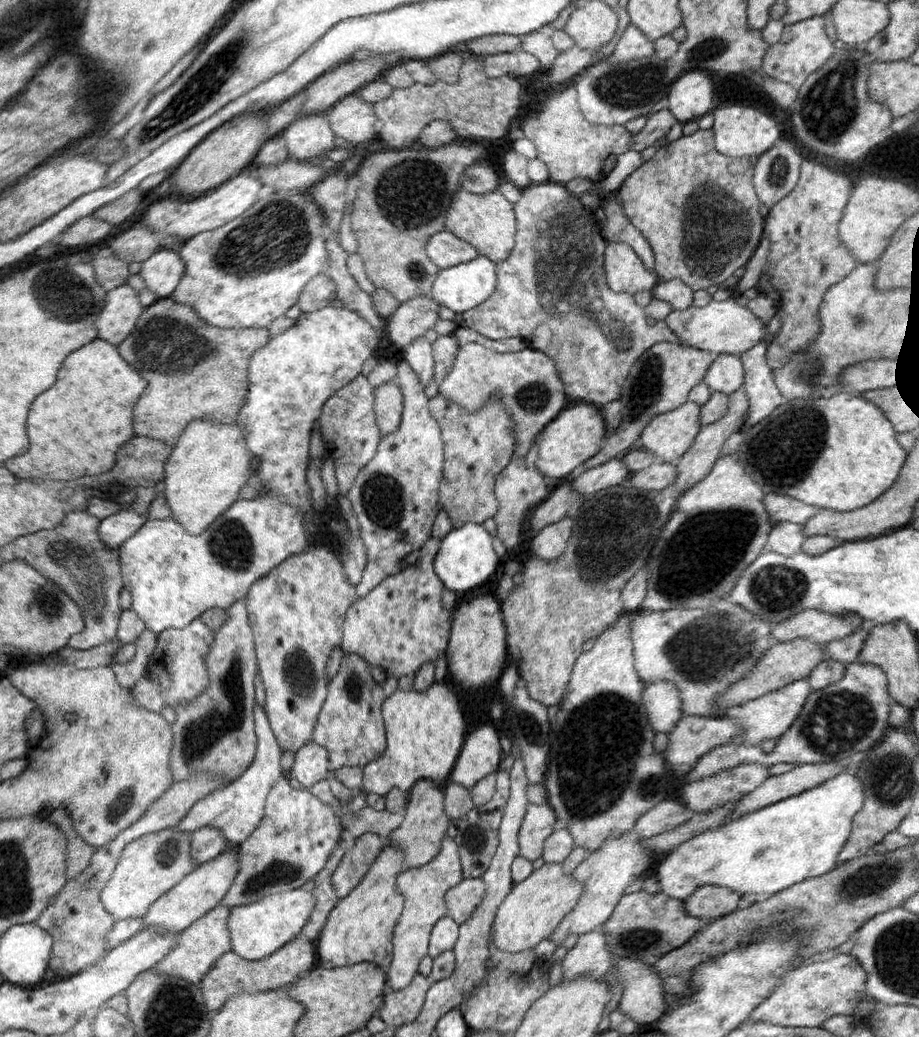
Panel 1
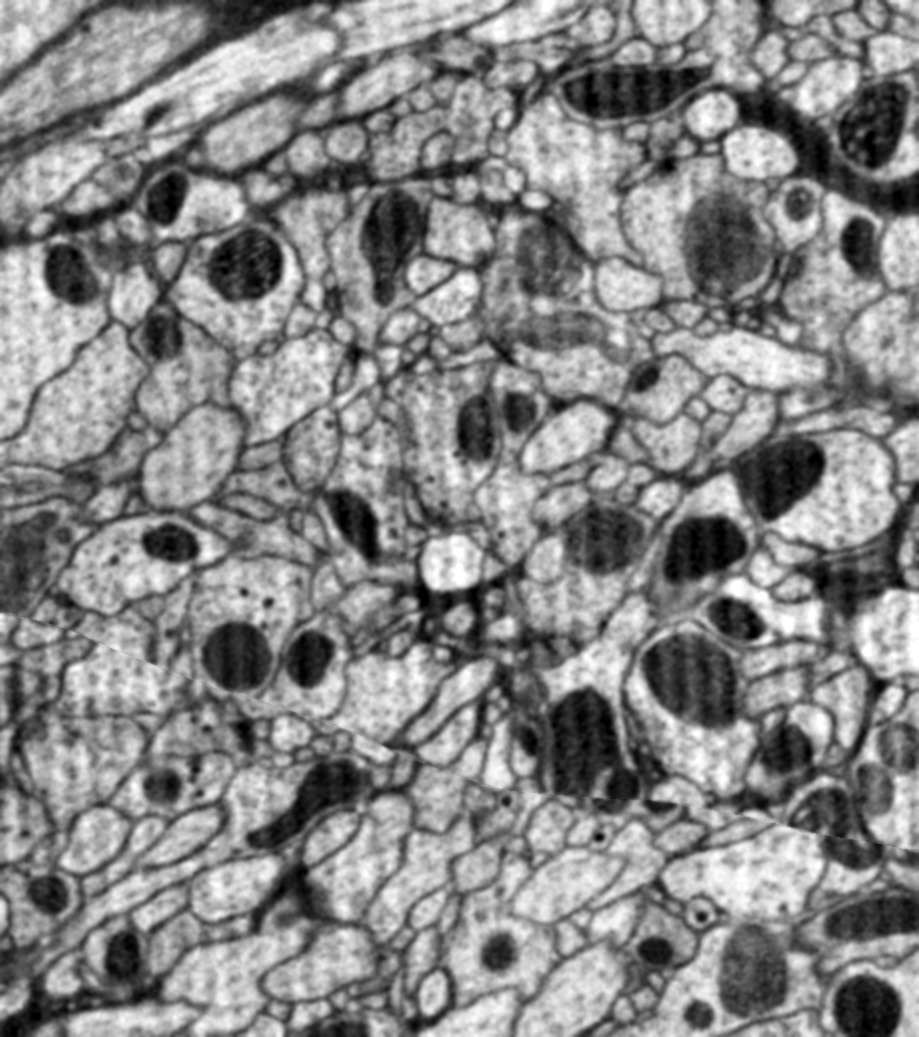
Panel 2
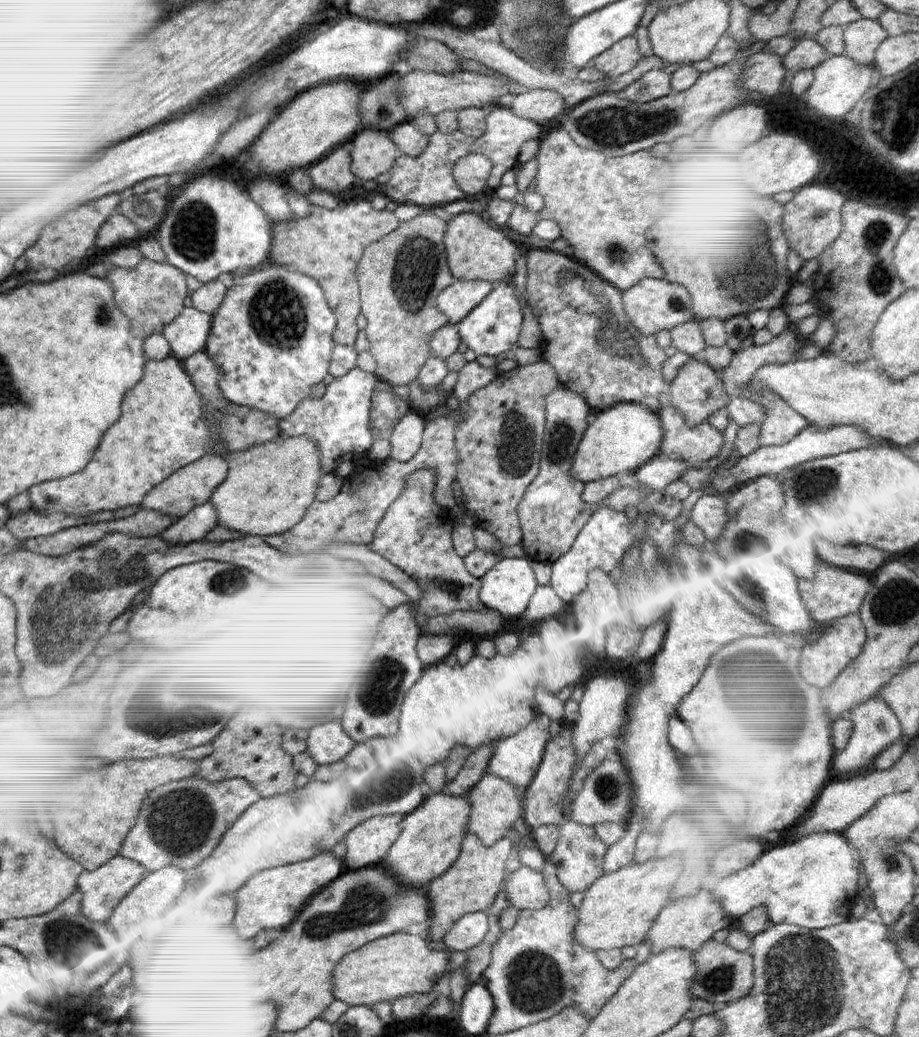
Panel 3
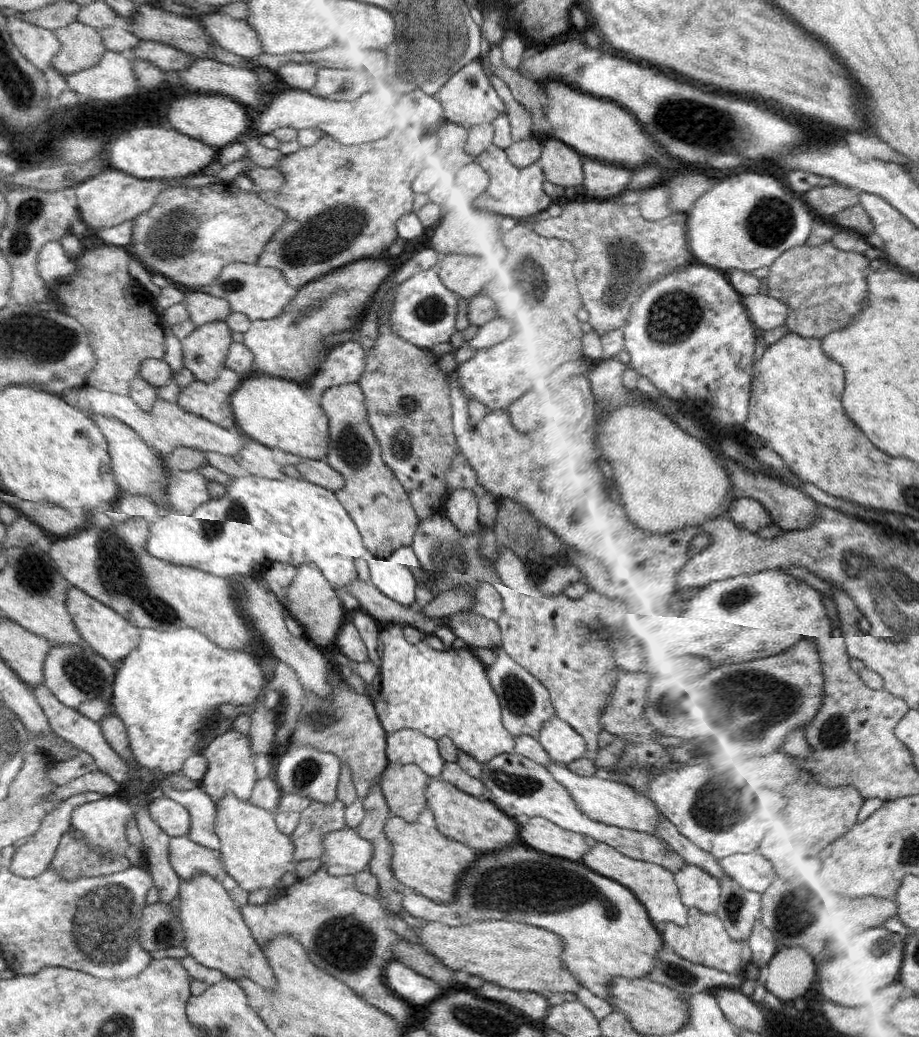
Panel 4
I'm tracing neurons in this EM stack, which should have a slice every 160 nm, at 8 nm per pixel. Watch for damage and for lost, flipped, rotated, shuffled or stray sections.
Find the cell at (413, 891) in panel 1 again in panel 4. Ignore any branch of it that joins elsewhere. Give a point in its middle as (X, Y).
(425, 861)

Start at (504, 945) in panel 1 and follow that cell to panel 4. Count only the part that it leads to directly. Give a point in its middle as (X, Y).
(259, 858)

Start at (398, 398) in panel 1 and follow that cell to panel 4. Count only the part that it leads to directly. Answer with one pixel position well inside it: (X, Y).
(530, 411)

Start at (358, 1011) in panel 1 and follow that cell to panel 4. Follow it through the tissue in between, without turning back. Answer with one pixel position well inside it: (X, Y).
(522, 958)

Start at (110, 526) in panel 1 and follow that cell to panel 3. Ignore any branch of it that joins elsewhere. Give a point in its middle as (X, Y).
(196, 525)

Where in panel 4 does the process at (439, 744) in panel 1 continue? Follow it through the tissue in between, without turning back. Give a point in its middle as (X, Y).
(456, 696)

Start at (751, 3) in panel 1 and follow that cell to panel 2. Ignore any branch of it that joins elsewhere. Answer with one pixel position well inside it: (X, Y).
(771, 55)

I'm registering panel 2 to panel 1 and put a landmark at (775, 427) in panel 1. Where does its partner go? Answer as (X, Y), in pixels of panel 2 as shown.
(768, 465)

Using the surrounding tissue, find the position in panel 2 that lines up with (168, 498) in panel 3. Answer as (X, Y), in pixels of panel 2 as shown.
(112, 455)

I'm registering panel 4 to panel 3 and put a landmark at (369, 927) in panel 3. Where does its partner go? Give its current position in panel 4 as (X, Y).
(565, 921)

